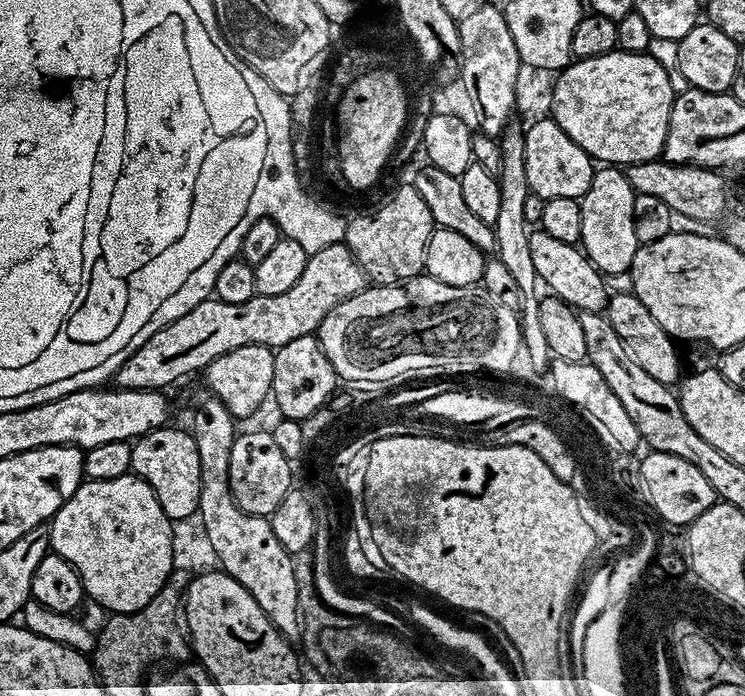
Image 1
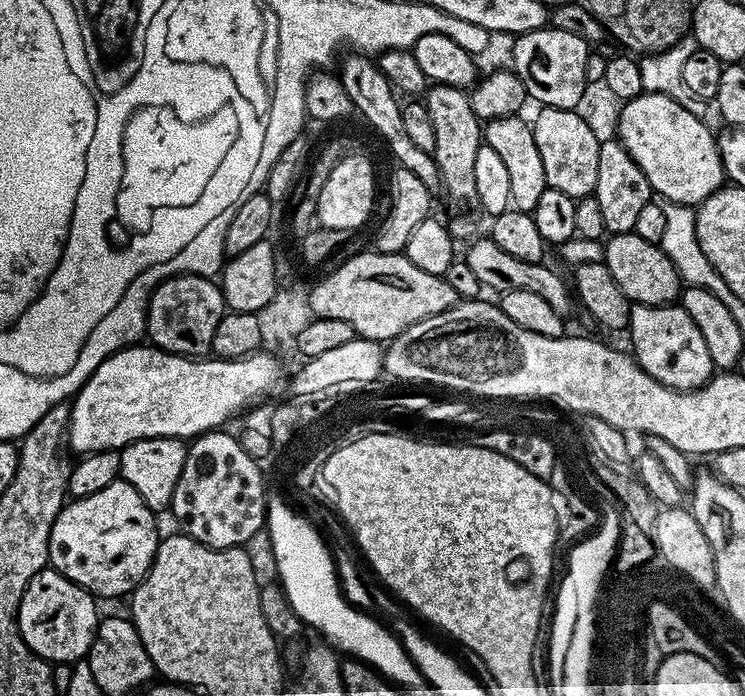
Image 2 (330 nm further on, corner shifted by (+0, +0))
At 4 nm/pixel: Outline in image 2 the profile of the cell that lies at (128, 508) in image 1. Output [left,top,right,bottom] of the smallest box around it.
[48,478,158,597]

